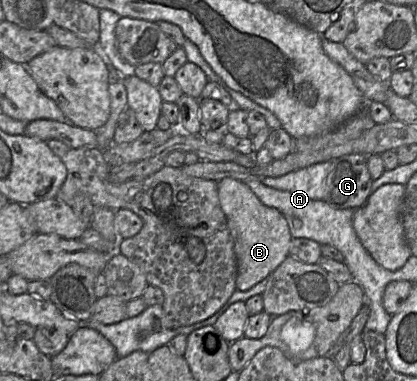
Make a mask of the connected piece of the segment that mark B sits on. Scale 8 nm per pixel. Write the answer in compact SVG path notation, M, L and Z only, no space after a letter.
M224 178L217 182L218 198L234 241L237 259L236 289L247 291L268 278L290 255L292 236L288 223L276 208L265 206L242 181Z

